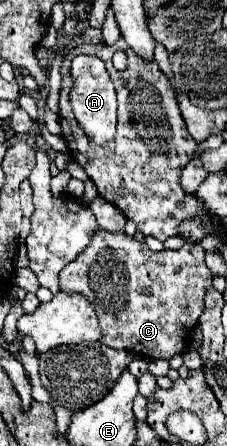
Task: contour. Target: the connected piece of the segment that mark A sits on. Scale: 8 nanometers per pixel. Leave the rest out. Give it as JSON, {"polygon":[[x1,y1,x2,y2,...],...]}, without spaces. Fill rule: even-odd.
{"polygon":[[78,56,74,64,76,64,72,66,74,88,70,94,70,102,74,108,76,120,94,144,104,146,110,140,114,140,114,132,116,132,116,92,114,92,112,78,106,70,106,64,96,56]]}

